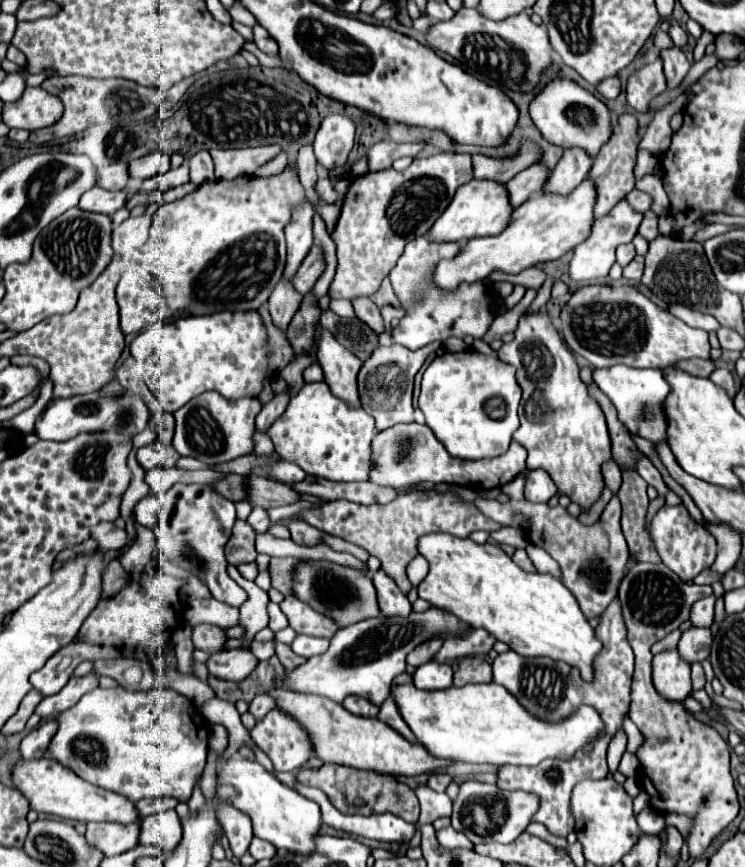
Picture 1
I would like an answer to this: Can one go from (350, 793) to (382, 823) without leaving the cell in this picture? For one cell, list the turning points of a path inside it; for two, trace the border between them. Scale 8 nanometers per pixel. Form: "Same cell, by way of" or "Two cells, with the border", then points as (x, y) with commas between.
Two cells, with the border (297, 782), (305, 786), (320, 788), (327, 795), (331, 804), (343, 814), (370, 816), (373, 814), (391, 813), (402, 818), (405, 822), (415, 825)

